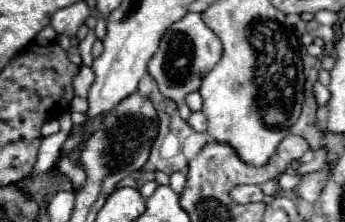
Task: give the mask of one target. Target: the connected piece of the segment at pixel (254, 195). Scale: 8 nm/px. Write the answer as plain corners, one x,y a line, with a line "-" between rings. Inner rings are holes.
242,184
242,186
236,186
230,196
238,202
238,204
250,204
250,202
262,202
264,194
260,190
260,186
248,186
248,184

